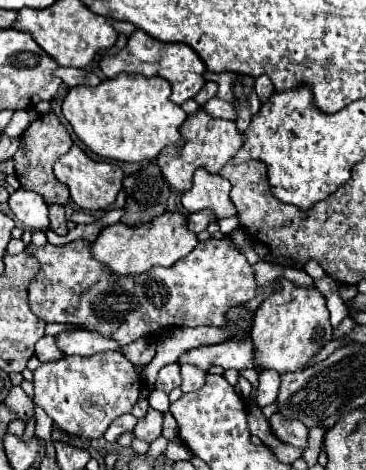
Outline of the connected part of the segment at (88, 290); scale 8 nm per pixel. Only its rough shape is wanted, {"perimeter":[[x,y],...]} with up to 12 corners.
{"perimeter":[[210,238],[170,268],[116,276],[90,242],[32,250],[44,322],[122,346],[164,326],[224,326],[258,296],[252,264]]}

